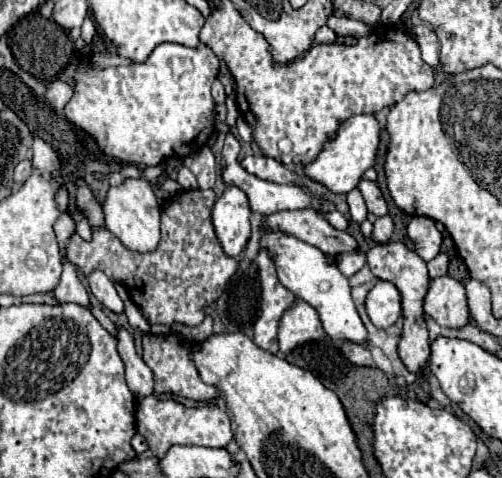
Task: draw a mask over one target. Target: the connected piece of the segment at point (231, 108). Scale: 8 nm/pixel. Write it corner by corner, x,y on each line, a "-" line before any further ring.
235,95
228,96
225,104
227,107
226,123
229,124
229,130
233,130
233,128
235,128
236,120
240,114

